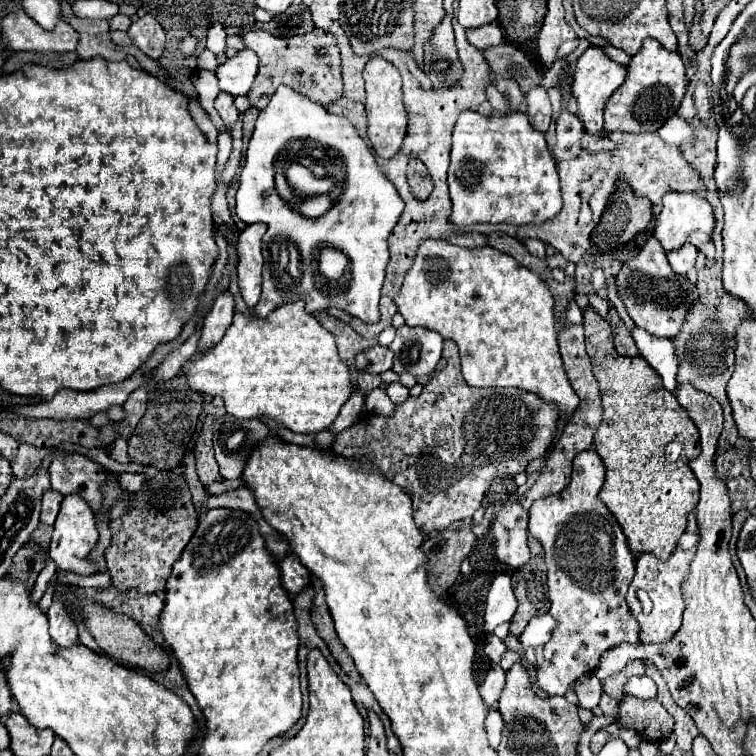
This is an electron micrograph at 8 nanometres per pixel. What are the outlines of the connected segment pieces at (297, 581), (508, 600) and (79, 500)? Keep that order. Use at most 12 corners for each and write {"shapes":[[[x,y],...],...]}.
{"shapes":[[[295,555],[279,559],[283,587],[297,595],[311,571]],[[497,575],[485,599],[485,631],[511,621],[517,599],[509,575]],[[67,495],[49,555],[59,569],[99,573],[89,561],[99,541],[93,509]]]}

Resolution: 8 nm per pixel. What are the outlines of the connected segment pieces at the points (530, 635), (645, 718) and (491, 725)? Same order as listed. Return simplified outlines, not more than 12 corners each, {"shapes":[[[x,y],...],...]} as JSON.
{"shapes":[[[551,615],[533,617],[519,637],[523,649],[551,639],[557,623]],[[625,697],[617,725],[663,741],[673,719],[659,699]],[[491,711],[485,719],[489,745],[501,743],[503,719],[499,711]]]}

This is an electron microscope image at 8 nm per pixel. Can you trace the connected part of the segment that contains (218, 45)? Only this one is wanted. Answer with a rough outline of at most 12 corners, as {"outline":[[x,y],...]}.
{"outline":[[221,25],[209,27],[207,49],[215,55],[227,51],[225,29]]}

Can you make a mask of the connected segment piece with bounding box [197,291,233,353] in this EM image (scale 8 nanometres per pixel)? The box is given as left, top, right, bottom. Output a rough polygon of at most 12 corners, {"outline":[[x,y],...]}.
{"outline":[[225,291],[203,319],[197,353],[211,349],[233,319],[233,295]]}

